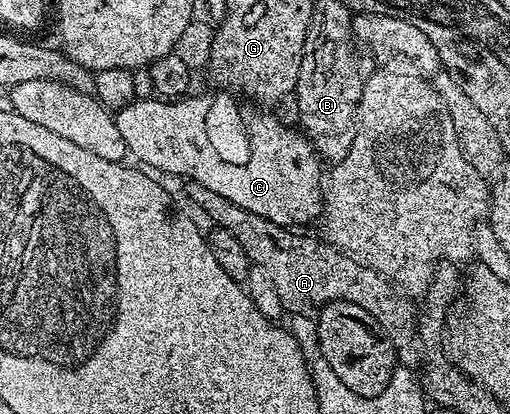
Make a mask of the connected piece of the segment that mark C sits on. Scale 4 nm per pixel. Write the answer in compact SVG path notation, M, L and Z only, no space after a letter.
M196 93L175 100L161 100L153 96L134 101L126 108L115 111L116 127L118 132L122 132L122 140L126 140L128 154L136 157L135 161L149 171L161 170L164 174L177 174L180 180L202 184L202 188L210 188L210 192L226 196L230 204L246 208L246 212L254 212L279 226L304 228L307 222L314 221L319 214L321 217L322 159L305 134L299 129L291 130L283 126L272 114L262 115L253 124L252 131L248 131L244 114L236 103L239 101L231 93Z

